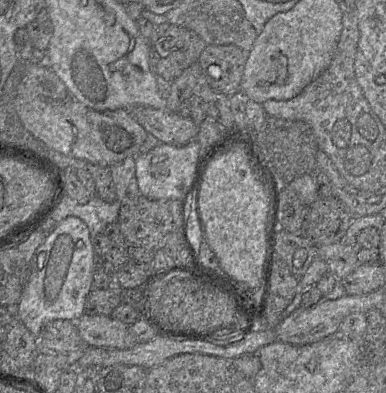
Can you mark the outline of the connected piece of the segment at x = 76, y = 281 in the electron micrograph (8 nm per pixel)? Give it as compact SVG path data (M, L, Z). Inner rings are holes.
M75 216L58 222L33 254L31 271L17 306L17 319L36 338L49 321L77 321L85 313L85 300L92 289L96 264L97 255L87 225Z

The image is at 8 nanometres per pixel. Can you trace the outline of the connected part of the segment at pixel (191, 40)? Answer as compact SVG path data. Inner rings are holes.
M168 22L155 26L153 34L148 39L149 66L156 76L173 82L186 68L198 61L207 44L197 33L182 26Z

